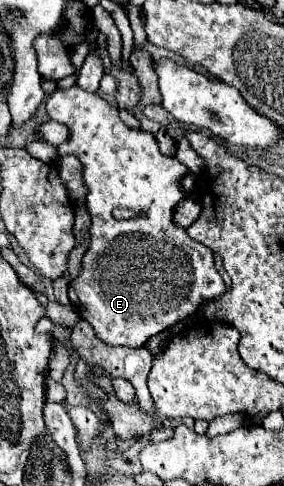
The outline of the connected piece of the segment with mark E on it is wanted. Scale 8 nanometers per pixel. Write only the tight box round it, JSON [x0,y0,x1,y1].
[47,85,225,347]

